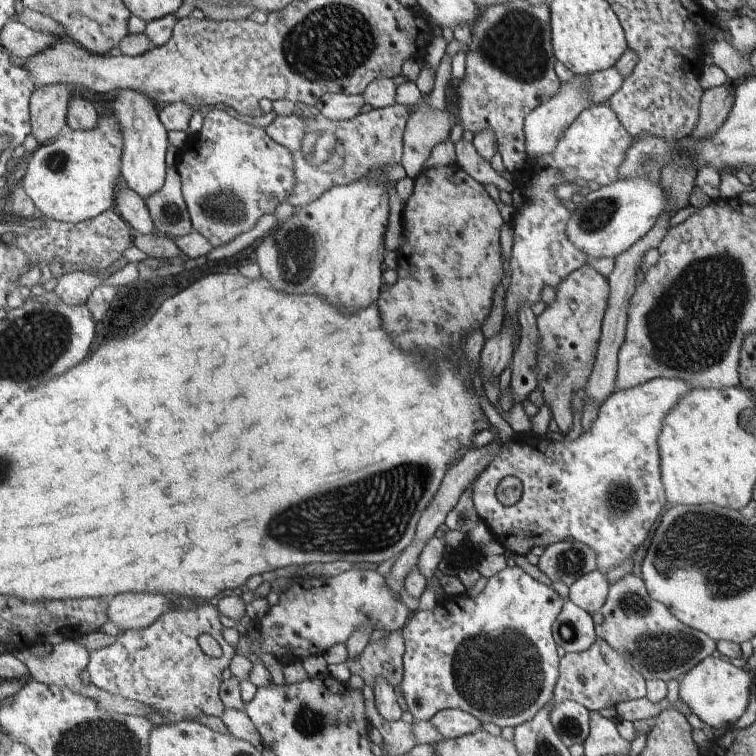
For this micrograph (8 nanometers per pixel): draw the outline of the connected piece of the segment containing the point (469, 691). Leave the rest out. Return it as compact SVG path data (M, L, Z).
M517 565L514 568L506 567L488 578L486 588L476 594L474 598L464 594L460 596L446 595L437 602L437 606L428 612L427 610L416 610L409 619L409 626L404 626L400 631L404 640L403 655L403 680L401 683L403 695L405 696L406 709L409 709L417 721L430 721L437 713L445 709L459 709L468 714L475 715L482 723L496 724L500 729L511 726L516 729L524 722L530 721L544 706L547 706L554 697L555 685L558 681L558 648L556 648L554 626L562 611L564 600L550 588L544 586L532 576L528 576L522 568Z

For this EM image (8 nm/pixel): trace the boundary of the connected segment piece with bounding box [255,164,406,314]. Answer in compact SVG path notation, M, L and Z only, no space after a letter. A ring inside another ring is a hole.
M392 164L392 166L382 166L382 174L380 176L378 172L368 172L364 178L360 180L354 180L350 184L344 184L341 186L332 186L328 192L324 192L320 198L316 198L314 202L310 202L308 206L301 208L291 218L288 218L284 223L279 222L278 225L271 229L269 232L263 233L261 239L255 244L256 249L256 262L261 276L268 278L268 282L272 282L276 287L284 292L292 292L292 294L324 294L324 298L328 298L328 302L334 304L343 311L344 314L352 314L352 312L358 312L358 310L364 310L366 306L371 306L372 302L378 301L378 294L380 294L380 288L382 288L382 252L384 252L384 232L386 232L386 226L388 226L388 214L390 214L390 204L388 204L388 198L391 197L392 182L396 184L404 179L403 169Z

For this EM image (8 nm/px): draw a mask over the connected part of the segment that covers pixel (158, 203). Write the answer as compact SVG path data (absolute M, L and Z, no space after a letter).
M173 165L167 168L166 184L159 193L145 200L152 222L161 235L184 236L192 231L191 216L183 195L182 176Z

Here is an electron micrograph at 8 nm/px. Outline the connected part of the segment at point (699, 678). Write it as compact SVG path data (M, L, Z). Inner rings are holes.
M711 655L684 674L679 683L679 700L682 700L694 715L715 731L725 731L727 728L732 728L746 712L750 703L751 684L748 670L743 670L738 662L728 662L724 658L713 658Z

